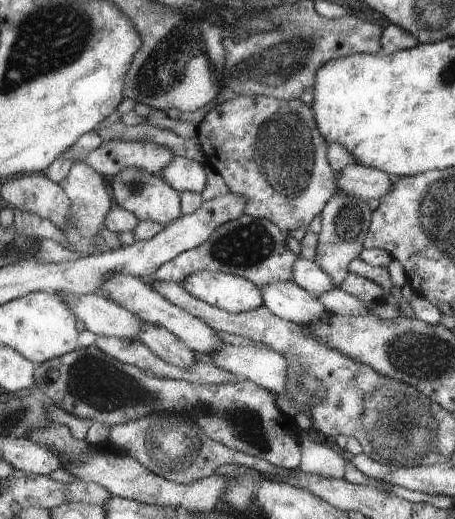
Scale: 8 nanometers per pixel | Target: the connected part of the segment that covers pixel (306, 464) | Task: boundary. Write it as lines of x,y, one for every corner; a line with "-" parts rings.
300,430
302,454
297,470
328,479
345,478
344,456
332,452
330,446
325,443
308,440
306,434
307,432

